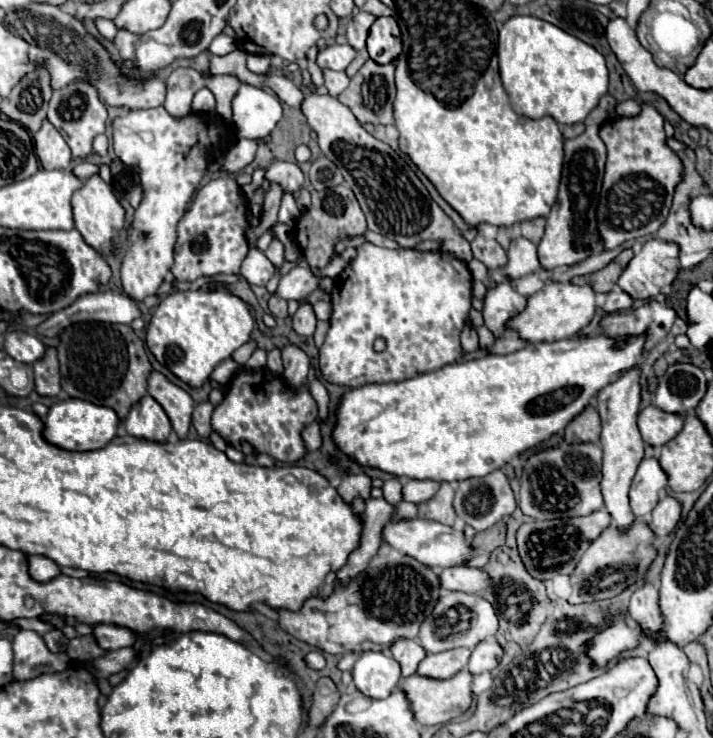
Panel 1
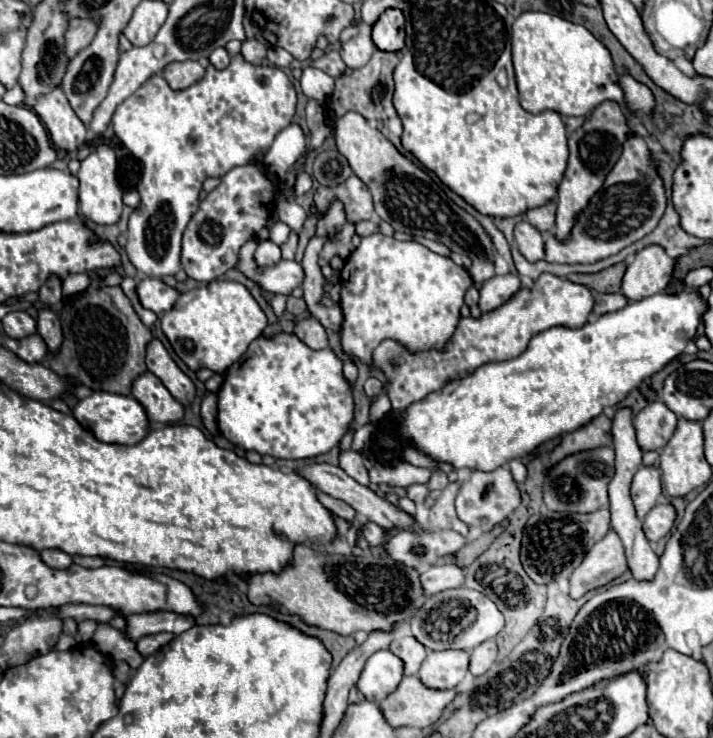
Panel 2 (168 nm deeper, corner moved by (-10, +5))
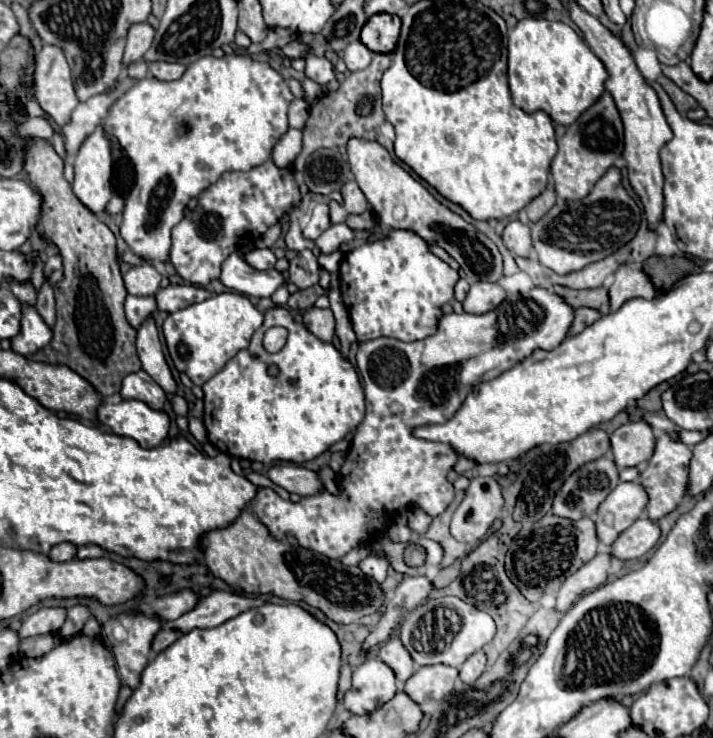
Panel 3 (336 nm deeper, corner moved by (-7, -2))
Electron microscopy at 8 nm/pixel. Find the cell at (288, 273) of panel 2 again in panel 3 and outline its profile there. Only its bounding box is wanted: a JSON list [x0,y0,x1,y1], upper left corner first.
[218,253,284,297]

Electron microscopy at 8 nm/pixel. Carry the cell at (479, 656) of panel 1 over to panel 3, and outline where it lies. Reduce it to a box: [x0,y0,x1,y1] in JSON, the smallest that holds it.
[460,651,486,683]

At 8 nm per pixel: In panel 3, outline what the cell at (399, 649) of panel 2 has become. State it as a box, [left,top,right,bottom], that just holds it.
[378,639,416,683]

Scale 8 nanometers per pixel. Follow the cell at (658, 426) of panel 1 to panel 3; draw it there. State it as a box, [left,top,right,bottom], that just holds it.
[610,421,656,469]

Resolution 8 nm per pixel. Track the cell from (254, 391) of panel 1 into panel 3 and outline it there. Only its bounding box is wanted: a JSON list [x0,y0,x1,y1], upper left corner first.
[202,307,364,463]

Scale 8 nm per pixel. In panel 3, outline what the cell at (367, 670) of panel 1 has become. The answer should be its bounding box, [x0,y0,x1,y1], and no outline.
[344,657,396,715]

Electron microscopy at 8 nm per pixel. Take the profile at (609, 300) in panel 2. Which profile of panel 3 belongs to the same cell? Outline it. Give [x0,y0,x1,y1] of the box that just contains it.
[568,307,600,335]

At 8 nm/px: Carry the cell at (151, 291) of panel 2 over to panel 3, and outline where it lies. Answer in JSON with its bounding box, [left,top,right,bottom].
[156,285,212,313]

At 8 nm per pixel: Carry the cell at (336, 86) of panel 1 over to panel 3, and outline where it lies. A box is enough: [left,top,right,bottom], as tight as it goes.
[306,53,336,85]

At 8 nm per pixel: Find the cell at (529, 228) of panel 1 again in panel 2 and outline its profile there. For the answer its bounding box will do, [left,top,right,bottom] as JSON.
[525,202,557,232]

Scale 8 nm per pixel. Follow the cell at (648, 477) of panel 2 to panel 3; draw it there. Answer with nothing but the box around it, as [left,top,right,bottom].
[594,483,648,545]

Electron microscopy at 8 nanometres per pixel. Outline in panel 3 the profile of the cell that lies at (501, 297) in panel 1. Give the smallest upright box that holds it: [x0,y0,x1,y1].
[464,281,506,313]

